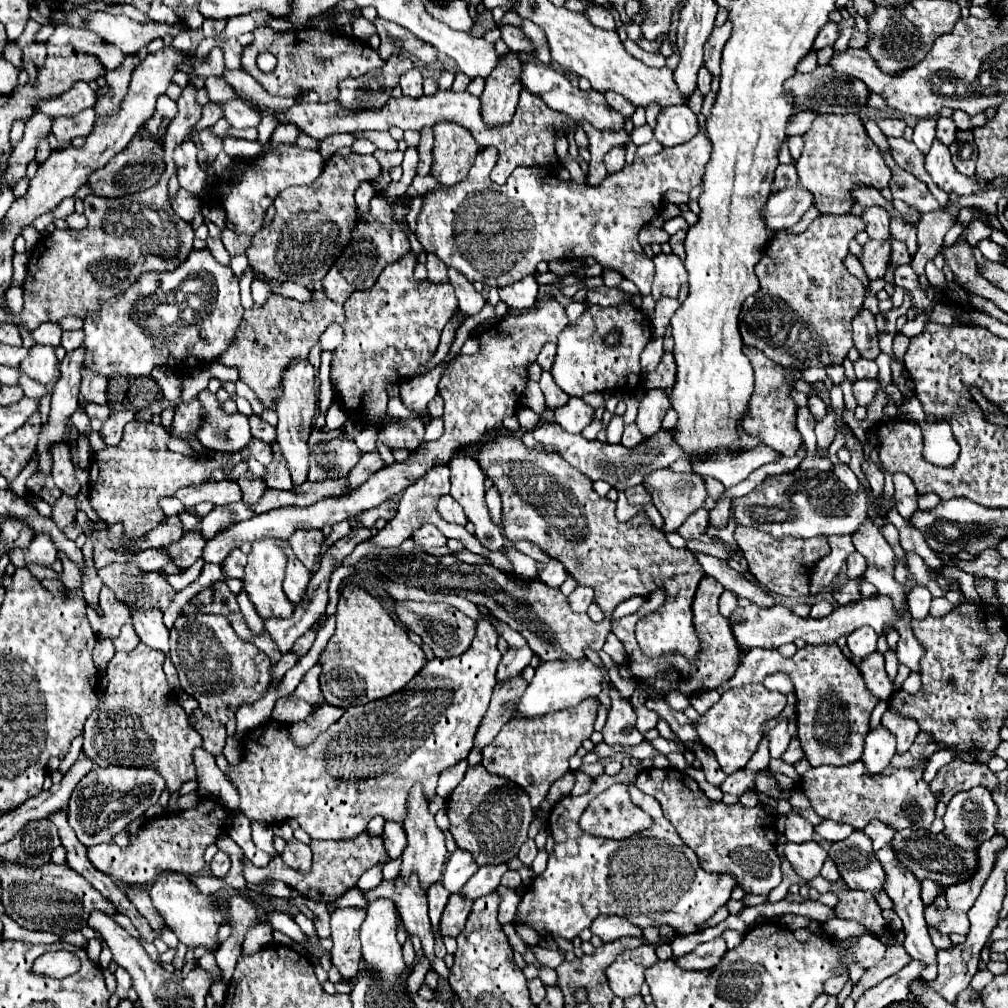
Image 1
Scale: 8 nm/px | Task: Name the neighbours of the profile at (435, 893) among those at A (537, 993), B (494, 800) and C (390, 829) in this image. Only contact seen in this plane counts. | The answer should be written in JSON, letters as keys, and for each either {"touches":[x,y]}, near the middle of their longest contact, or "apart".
{"A":"apart","B":"apart","C":"apart"}

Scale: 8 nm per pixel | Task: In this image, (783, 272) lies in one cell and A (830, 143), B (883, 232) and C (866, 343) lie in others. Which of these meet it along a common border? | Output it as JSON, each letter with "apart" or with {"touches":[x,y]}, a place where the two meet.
{"A":{"touches":[836,213]},"B":{"touches":[863,222]},"C":{"touches":[851,327]}}

